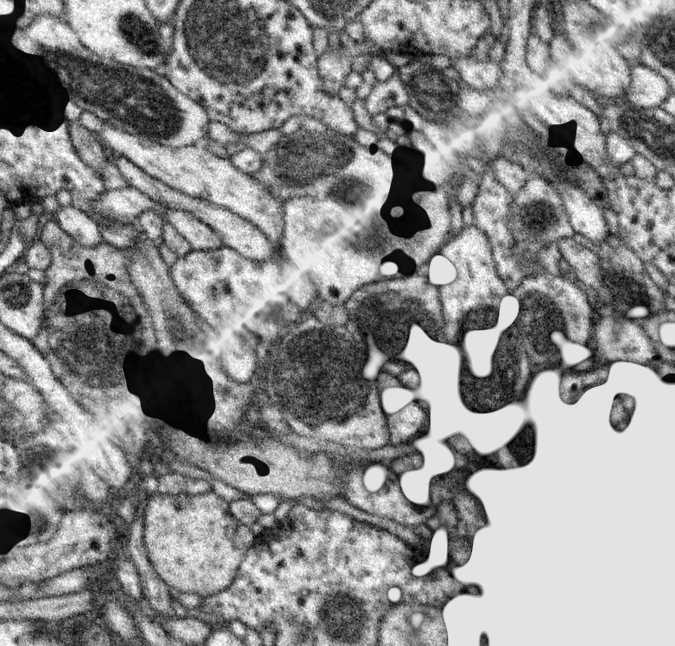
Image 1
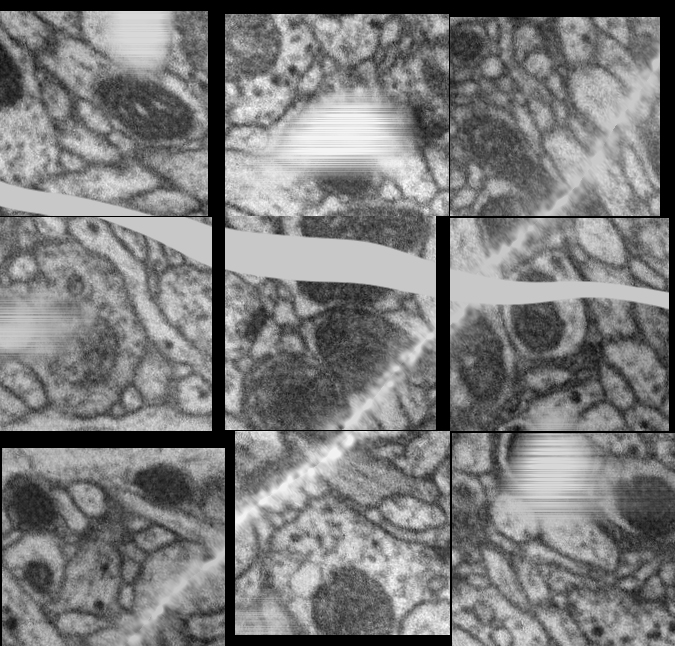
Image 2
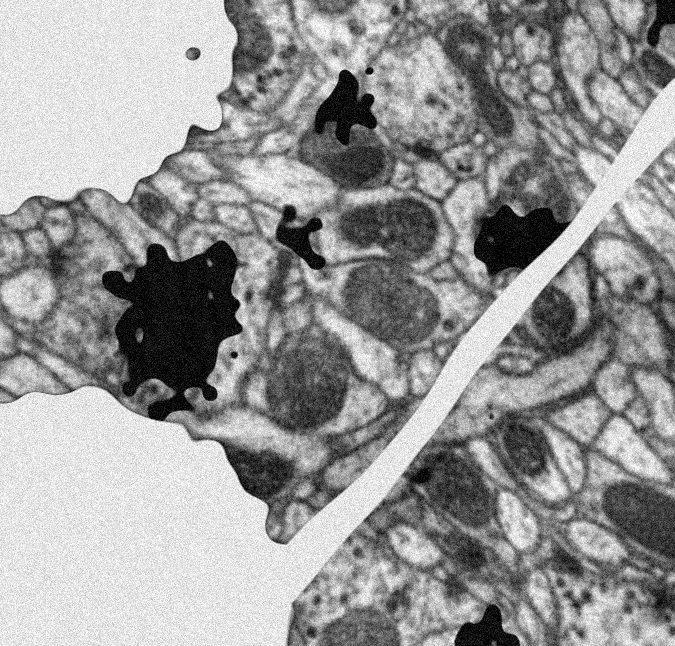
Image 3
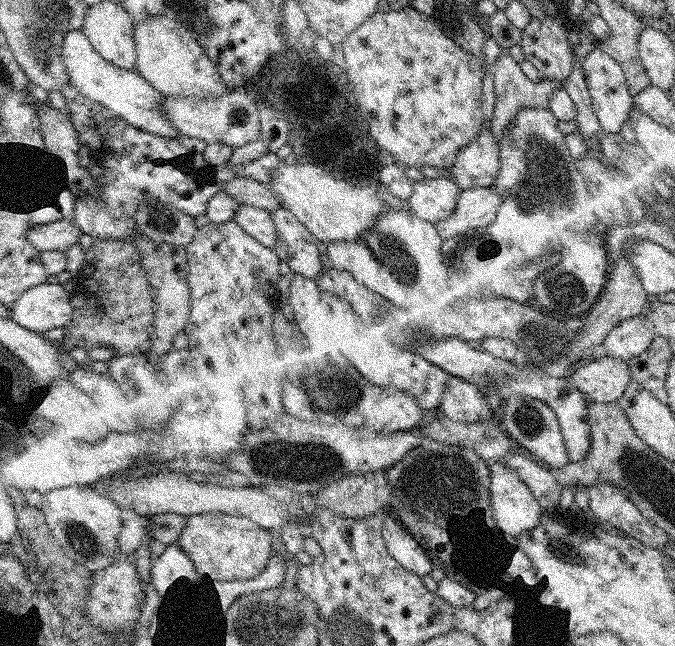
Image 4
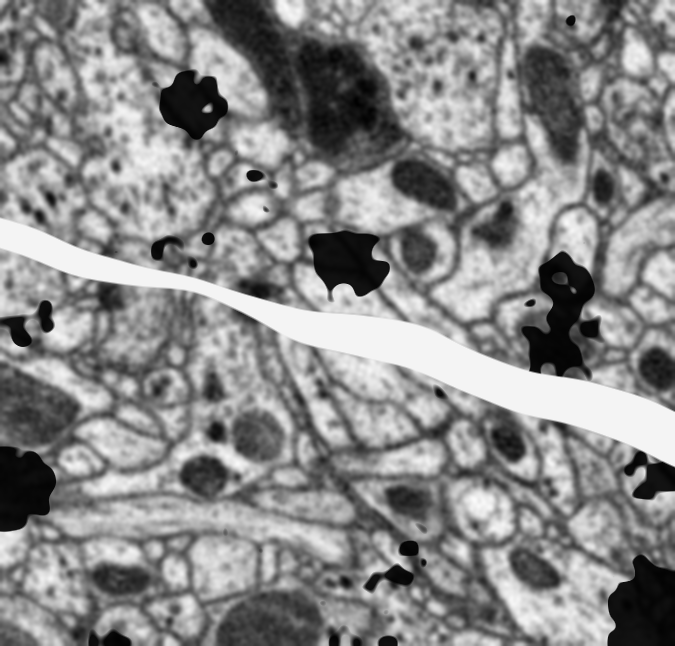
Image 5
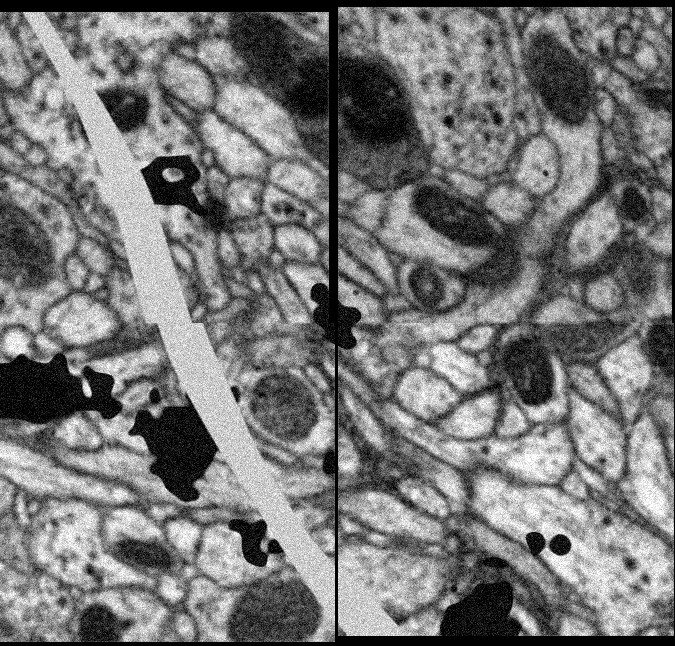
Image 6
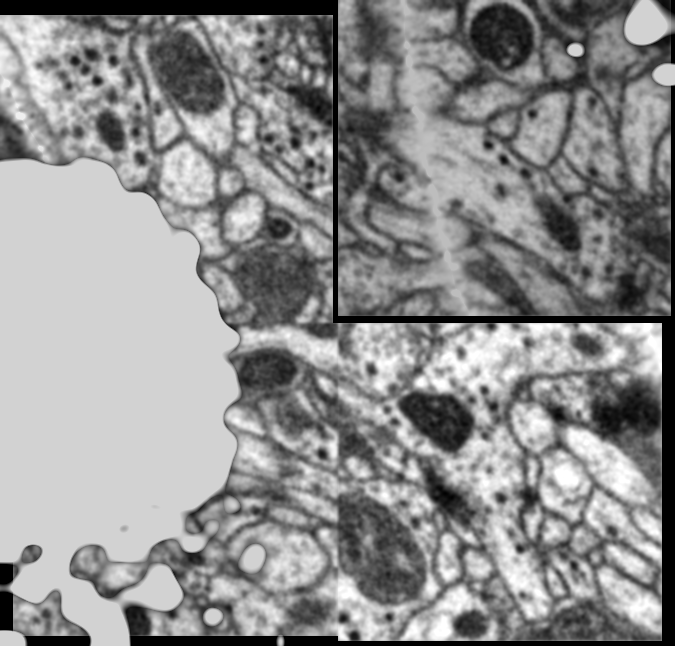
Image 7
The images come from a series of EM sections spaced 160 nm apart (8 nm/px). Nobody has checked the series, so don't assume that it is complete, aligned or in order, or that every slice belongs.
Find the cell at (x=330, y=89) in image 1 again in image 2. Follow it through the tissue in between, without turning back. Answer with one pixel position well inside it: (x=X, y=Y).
(x=261, y=141)

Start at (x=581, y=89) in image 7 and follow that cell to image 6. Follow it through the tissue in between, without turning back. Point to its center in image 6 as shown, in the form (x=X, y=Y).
(x=600, y=441)

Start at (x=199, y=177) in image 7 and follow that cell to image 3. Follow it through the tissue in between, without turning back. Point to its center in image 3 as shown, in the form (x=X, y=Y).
(x=470, y=199)

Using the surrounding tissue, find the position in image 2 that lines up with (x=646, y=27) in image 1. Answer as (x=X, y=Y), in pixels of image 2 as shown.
(x=624, y=37)

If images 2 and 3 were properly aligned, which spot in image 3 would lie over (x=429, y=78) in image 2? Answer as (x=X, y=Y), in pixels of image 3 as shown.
(x=427, y=86)

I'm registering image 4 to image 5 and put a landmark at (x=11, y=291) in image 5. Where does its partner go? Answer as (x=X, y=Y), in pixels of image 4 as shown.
(x=8, y=273)

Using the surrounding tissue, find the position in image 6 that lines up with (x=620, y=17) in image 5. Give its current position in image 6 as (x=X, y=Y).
(x=627, y=28)

